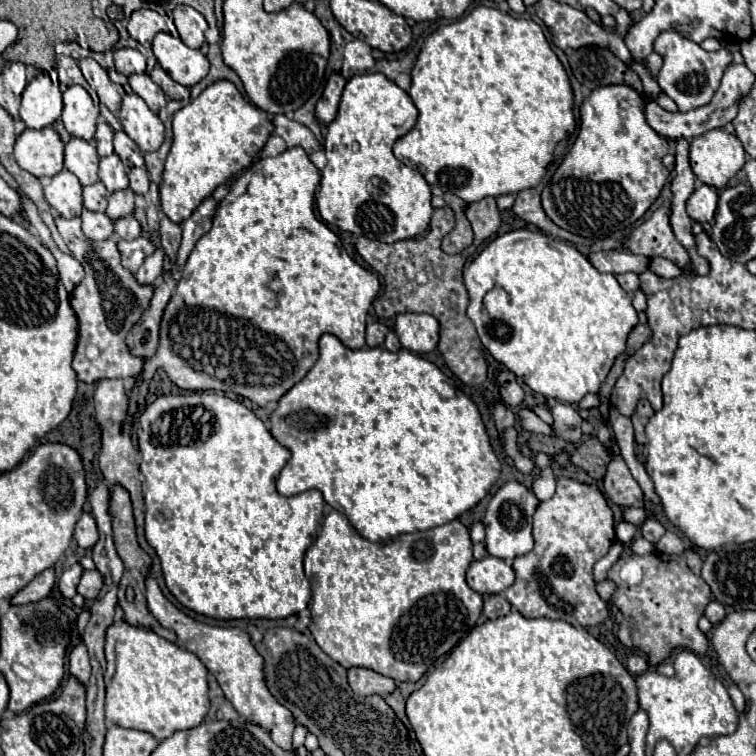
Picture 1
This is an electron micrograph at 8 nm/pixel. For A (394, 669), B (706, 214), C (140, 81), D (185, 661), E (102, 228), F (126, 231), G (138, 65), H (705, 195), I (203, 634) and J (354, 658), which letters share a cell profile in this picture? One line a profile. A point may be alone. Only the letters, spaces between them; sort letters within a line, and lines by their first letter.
A J
B H
C
D
E
F
G
I

